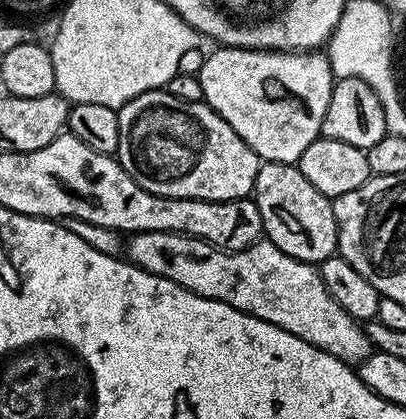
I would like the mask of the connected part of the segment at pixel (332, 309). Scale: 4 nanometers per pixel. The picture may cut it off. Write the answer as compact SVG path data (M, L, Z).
M140 231L129 236L128 251L129 247L130 255L128 254L128 259L135 267L143 267L148 273L176 281L181 285L181 287L188 289L192 293L203 295L209 299L215 299L221 303L227 303L236 309L240 309L244 313L255 315L257 319L268 321L272 325L276 325L280 329L284 329L288 333L292 333L296 337L300 337L304 341L308 341L313 347L318 347L324 353L328 353L340 361L344 361L345 363L349 363L351 365L357 365L364 362L371 353L372 344L369 337L366 335L365 326L363 326L361 322L354 320L354 318L350 316L338 302L335 301L332 297L332 293L328 293L328 289L322 280L321 270L319 270L319 268L313 263L305 263L302 260L297 260L296 257L289 256L288 253L282 252L281 249L279 249L274 243L269 241L259 241L253 243L252 246L248 249L244 249L243 251L222 251L220 248L214 247L210 243L205 243L203 239L193 239L191 235L177 235L176 233L164 233L163 231Z

